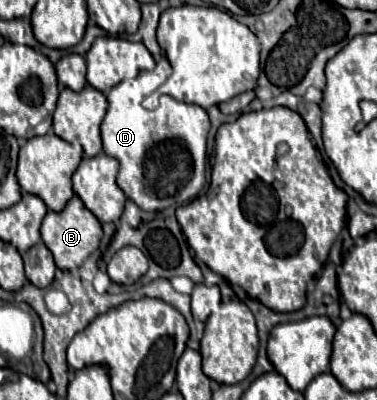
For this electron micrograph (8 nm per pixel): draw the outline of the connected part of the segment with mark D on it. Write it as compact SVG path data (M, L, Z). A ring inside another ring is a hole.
M163 57L153 71L145 71L135 79L125 79L115 85L107 95L109 109L101 125L103 151L121 163L117 185L145 211L161 211L171 205L183 205L199 197L205 187L207 136L211 126L207 111L199 105L175 101L169 95L161 97L161 105L146 105L145 102L147 95L163 85L169 75L171 65ZM149 155L157 155L157 167L151 167Z

